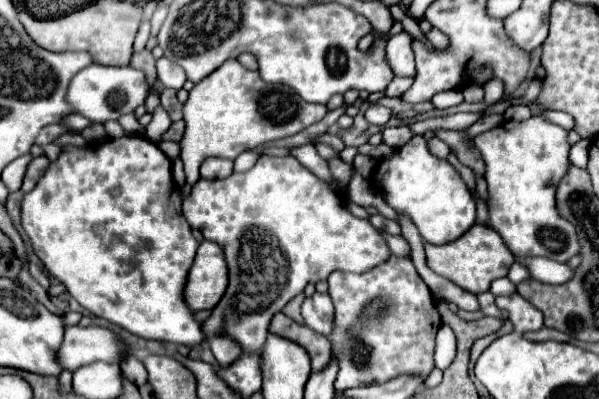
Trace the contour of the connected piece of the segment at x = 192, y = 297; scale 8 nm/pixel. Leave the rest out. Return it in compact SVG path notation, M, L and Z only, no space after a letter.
M204 240L196 252L194 264L184 286L184 302L192 312L212 310L228 286L228 268L222 248Z

